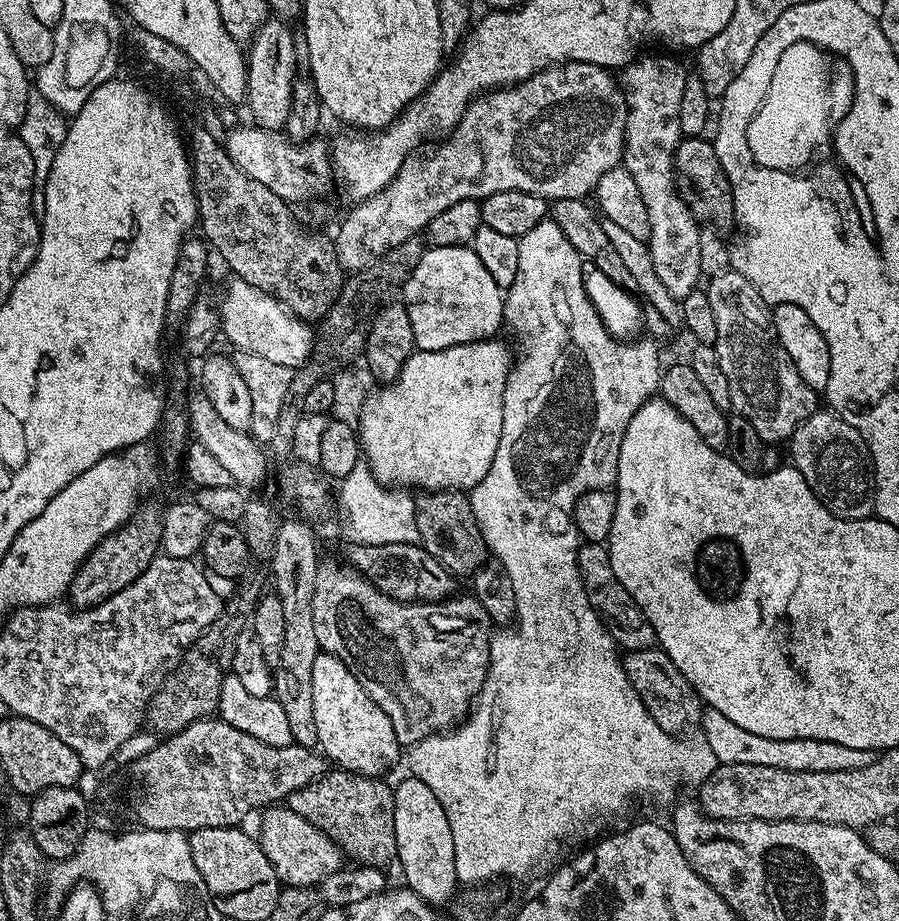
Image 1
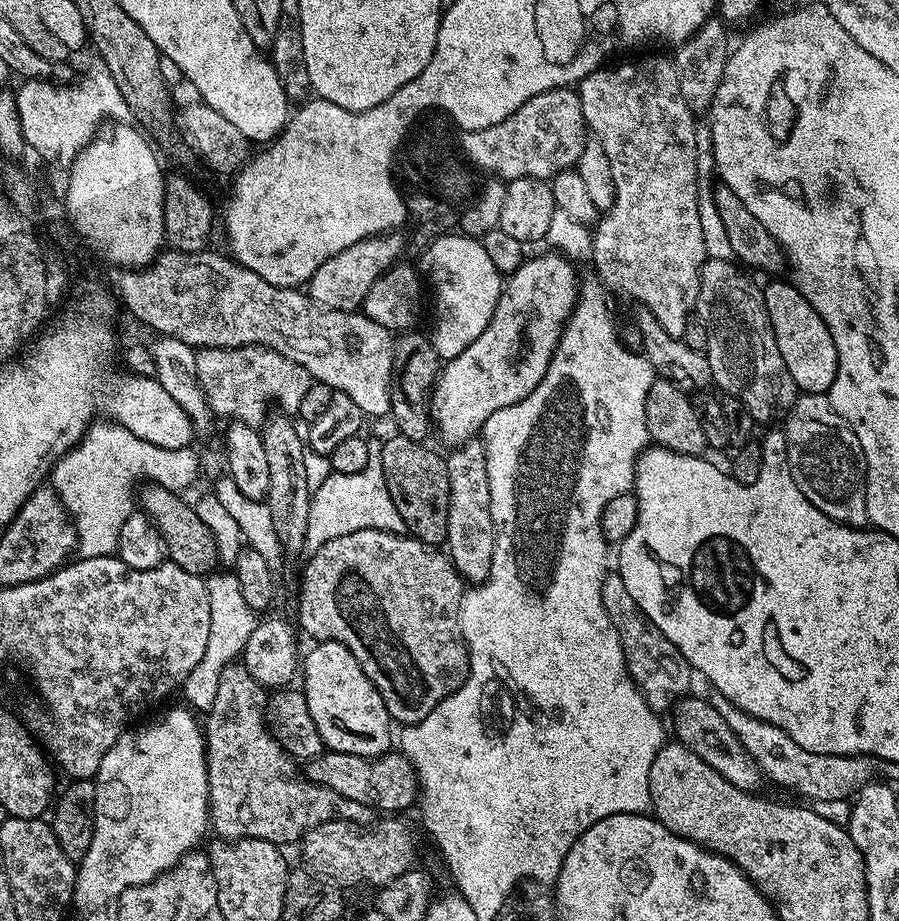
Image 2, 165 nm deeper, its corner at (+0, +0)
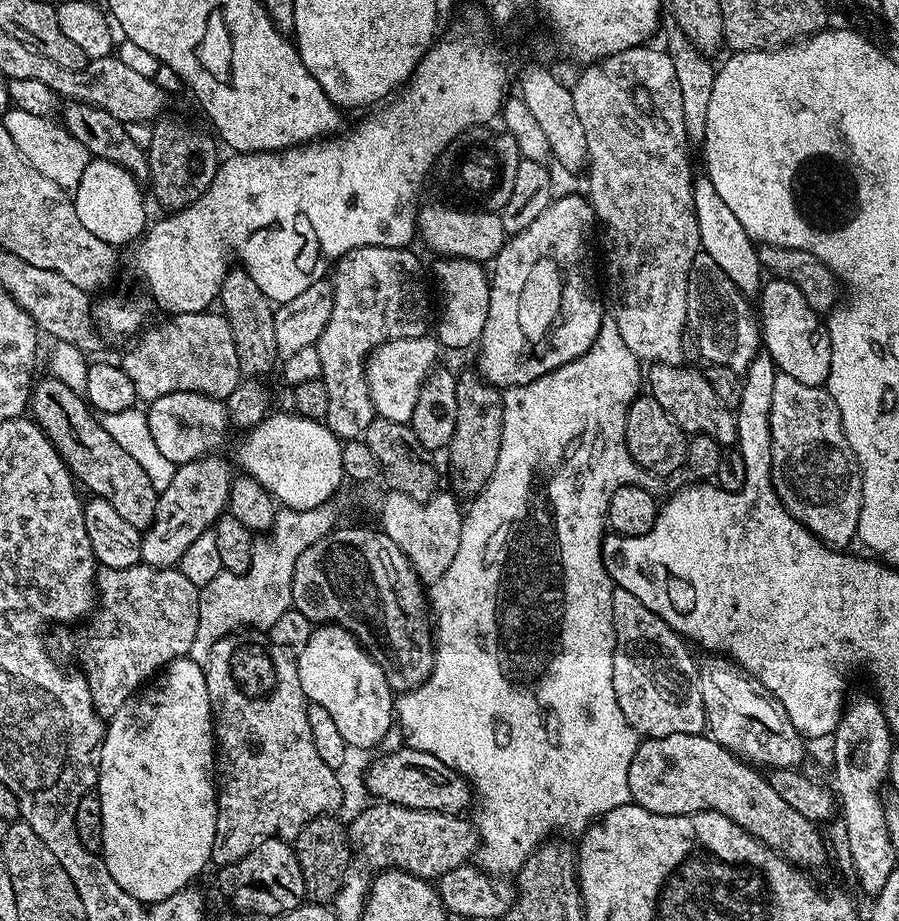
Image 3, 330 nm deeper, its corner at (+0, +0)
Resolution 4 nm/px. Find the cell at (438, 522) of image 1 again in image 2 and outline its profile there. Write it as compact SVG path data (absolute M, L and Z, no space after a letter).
M392 434L388 441L380 444L382 474L386 478L386 490L402 514L407 535L414 536L424 544L440 546L448 539L448 461L443 455L428 449L427 443L411 440L399 434Z

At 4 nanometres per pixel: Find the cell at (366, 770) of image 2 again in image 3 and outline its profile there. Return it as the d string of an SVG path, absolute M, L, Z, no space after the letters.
M407 746L393 748L383 754L385 756L378 757L368 768L368 788L376 795L373 797L377 801L451 816L467 813L467 808L473 807L472 785L462 774L438 762L434 754L426 754L426 750L414 750Z

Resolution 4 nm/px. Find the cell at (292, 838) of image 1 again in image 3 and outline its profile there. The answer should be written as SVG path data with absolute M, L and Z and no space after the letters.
M372 802L369 808L362 809L353 818L352 824L350 820L346 831L351 847L358 853L359 859L361 856L370 867L376 868L375 870L397 868L423 880L436 882L442 874L469 863L475 857L477 848L480 847L480 835L476 833L475 823L471 819L464 819L468 818L463 815L451 816L430 810L414 810L397 804Z

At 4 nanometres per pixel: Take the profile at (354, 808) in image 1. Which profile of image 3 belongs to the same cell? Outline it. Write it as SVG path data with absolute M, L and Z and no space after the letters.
M234 631L214 644L203 670L218 745L215 755L218 773L216 829L211 863L223 866L238 862L265 838L295 841L306 822L339 813L344 788L336 777L339 776L337 769L326 766L318 755L308 717L310 701L302 690L302 682L298 682L293 653L275 644L267 631Z

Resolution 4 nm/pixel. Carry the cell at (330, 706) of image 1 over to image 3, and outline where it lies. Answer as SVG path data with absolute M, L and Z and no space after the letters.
M331 622L313 627L310 642L298 649L295 662L298 682L302 682L305 696L311 703L322 706L322 710L330 713L342 738L346 738L349 749L383 745L388 731L394 726L394 693L386 682L386 674L382 674L382 666L378 666L378 662L370 658L368 651L345 628Z

